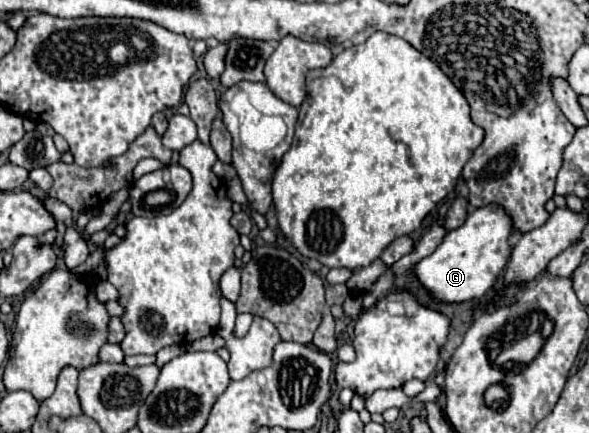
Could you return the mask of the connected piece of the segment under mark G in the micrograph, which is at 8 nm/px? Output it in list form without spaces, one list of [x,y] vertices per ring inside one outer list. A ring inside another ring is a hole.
[[[489,203],[489,207],[473,209],[467,221],[449,231],[437,251],[415,265],[417,279],[433,293],[437,301],[461,303],[469,299],[481,299],[487,295],[501,279],[511,249],[507,239],[513,235],[513,223],[509,223],[509,215],[505,215],[505,207],[497,207]]]

